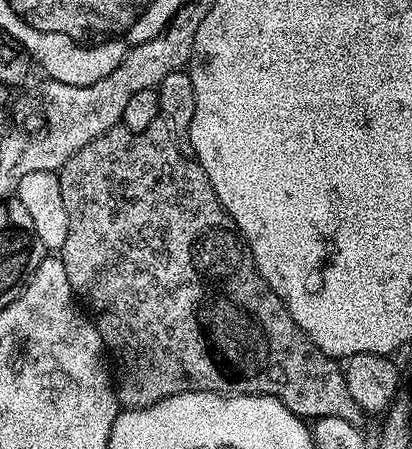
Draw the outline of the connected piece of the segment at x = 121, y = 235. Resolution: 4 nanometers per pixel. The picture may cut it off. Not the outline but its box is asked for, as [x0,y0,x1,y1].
[58,120,366,425]

